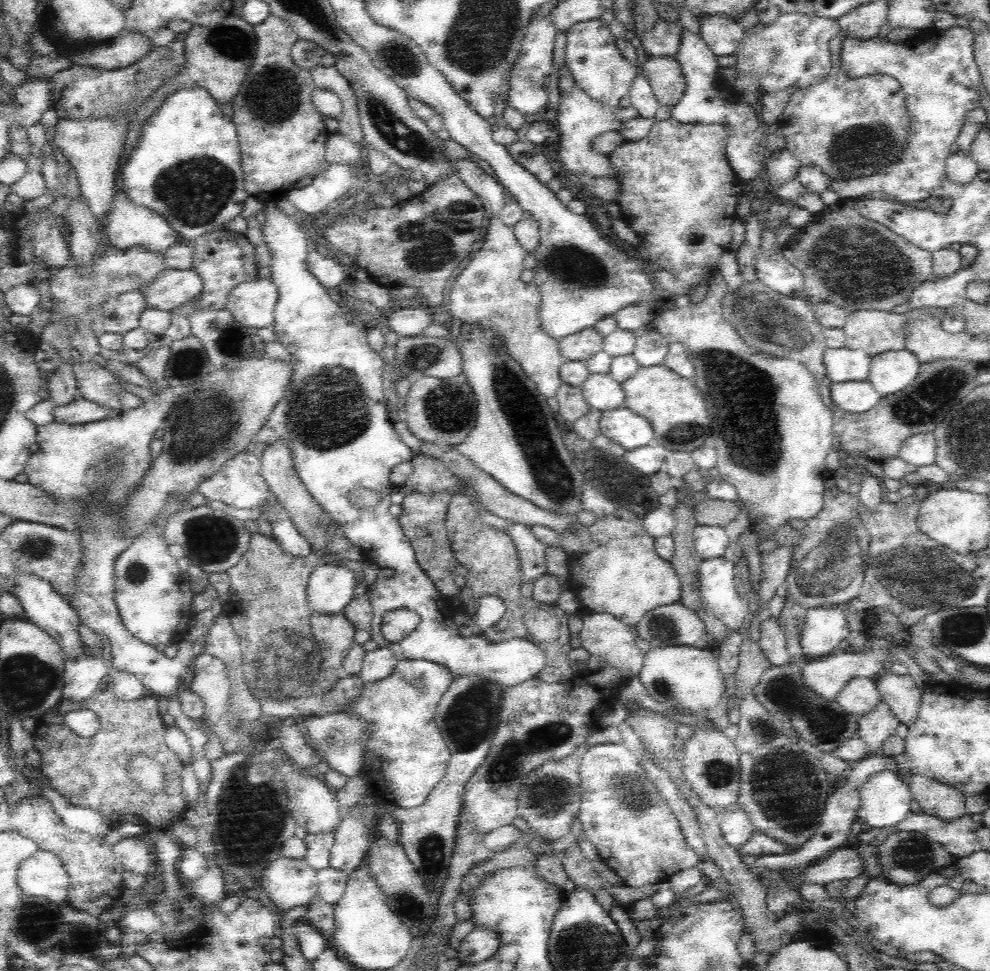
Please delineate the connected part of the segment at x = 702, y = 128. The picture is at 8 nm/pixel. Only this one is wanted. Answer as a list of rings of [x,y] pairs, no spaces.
[[[666,119],[655,121],[649,136],[646,136],[643,140],[624,141],[620,147],[609,154],[609,156],[611,156],[612,164],[614,165],[617,174],[619,174],[616,179],[620,183],[621,193],[618,200],[616,200],[616,204],[620,206],[621,219],[626,222],[630,228],[638,234],[638,238],[648,246],[646,249],[646,252],[648,252],[646,260],[648,260],[648,262],[656,262],[658,266],[664,266],[665,264],[665,266],[669,268],[667,270],[670,273],[676,276],[678,280],[682,280],[682,282],[685,282],[691,287],[694,286],[694,284],[698,284],[698,282],[702,282],[702,278],[709,281],[710,278],[714,276],[714,272],[718,271],[718,260],[720,260],[720,256],[722,256],[724,252],[728,252],[730,243],[732,242],[731,226],[737,218],[736,206],[738,204],[738,196],[746,193],[746,191],[742,189],[744,181],[736,176],[726,155],[724,155],[726,153],[725,149],[730,134],[732,134],[732,131],[730,131],[727,124],[724,124],[723,122],[712,124],[682,124],[676,122],[676,120]]]

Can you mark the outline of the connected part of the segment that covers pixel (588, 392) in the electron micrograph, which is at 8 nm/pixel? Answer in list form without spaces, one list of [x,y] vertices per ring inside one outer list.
[[[590,373],[580,387],[591,409],[607,411],[625,406],[622,383],[616,382],[608,374]]]

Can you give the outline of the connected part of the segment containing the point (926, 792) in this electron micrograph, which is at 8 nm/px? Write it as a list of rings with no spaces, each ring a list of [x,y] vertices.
[[[912,775],[907,785],[914,806],[930,816],[951,823],[966,813],[964,794],[948,784],[928,776]]]

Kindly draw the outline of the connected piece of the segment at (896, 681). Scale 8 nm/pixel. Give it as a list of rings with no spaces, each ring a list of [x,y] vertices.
[[[884,671],[875,680],[881,702],[886,703],[896,718],[908,727],[916,722],[922,703],[921,690],[910,674],[900,675]]]

